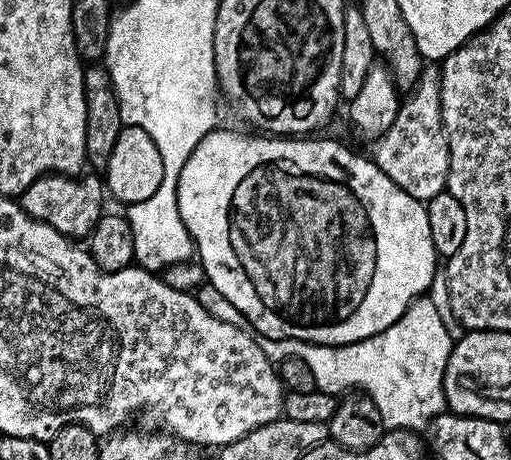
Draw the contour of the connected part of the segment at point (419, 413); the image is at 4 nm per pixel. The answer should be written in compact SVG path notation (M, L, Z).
M428 298L412 300L406 313L402 313L390 329L382 329L382 333L374 337L341 347L304 343L300 339L271 339L265 335L256 335L255 341L258 349L273 361L290 357L306 361L314 372L318 391L339 396L359 389L368 395L374 405L378 405L385 428L398 431L420 429L436 416L445 414L448 402L444 396L444 374L454 342L454 335L444 324L445 312L440 312L435 301Z

